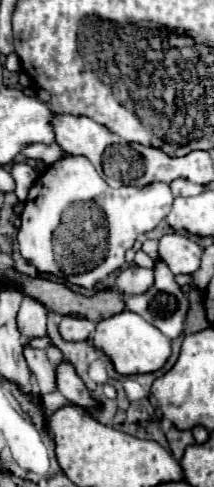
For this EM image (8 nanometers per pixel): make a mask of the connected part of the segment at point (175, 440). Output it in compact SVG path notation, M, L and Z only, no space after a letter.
M172 426L168 432L166 432L166 438L168 438L168 444L170 444L170 450L174 454L176 460L182 458L184 454L184 448L194 444L194 436L190 430L178 430L176 426Z

